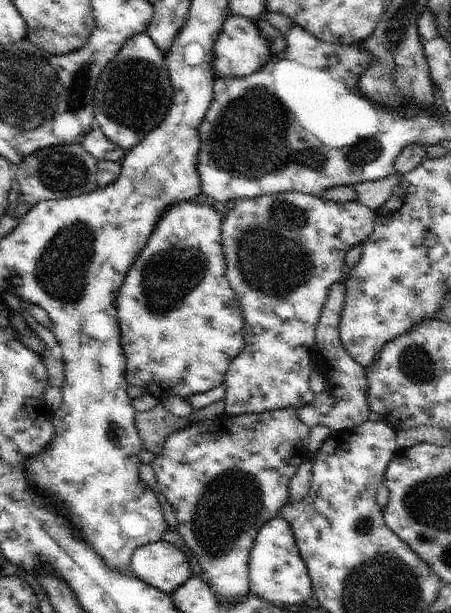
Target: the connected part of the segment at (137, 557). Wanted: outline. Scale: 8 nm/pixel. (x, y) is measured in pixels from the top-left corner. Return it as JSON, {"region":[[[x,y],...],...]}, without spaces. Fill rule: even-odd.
{"region":[[[158,540],[135,550],[130,570],[143,582],[168,595],[195,576],[185,553],[169,540]]]}

